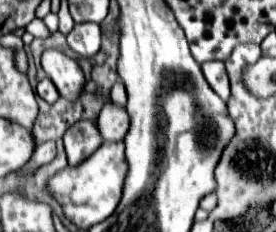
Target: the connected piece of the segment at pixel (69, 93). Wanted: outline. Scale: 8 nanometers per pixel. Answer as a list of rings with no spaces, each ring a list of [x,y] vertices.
[[[46,49],[42,53],[42,67],[64,99],[72,103],[80,99],[86,79],[84,79],[80,65],[74,59],[66,57],[64,53],[56,49]]]

